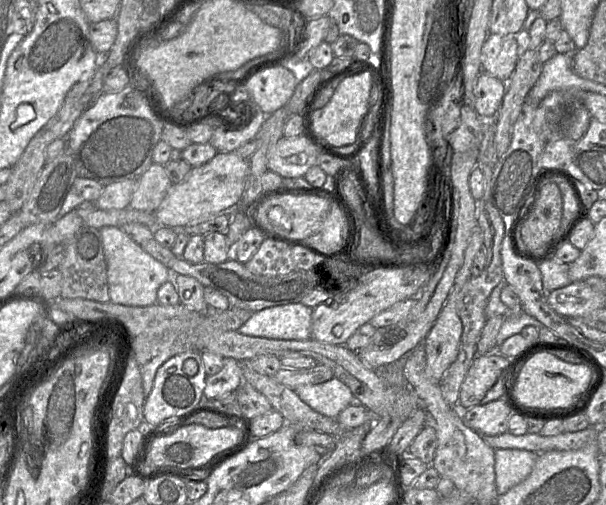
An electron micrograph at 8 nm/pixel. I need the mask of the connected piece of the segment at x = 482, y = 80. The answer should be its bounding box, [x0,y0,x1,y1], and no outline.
[473,72,506,119]

